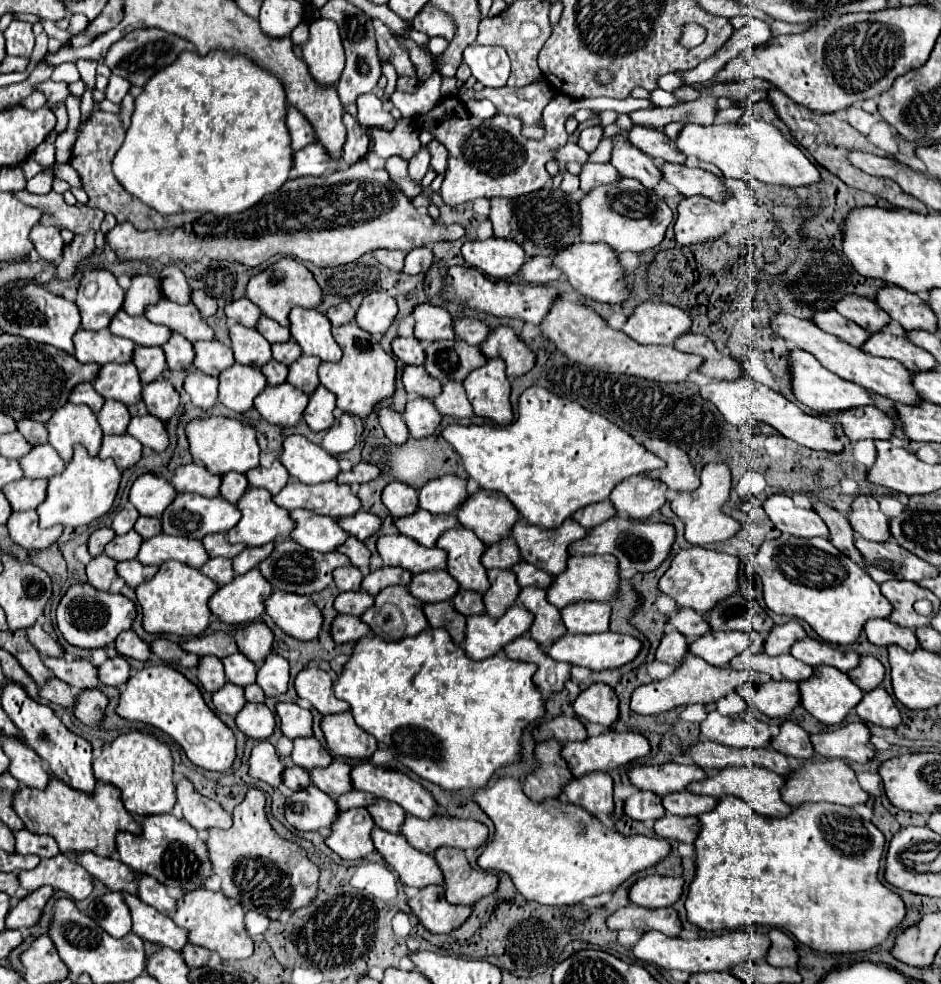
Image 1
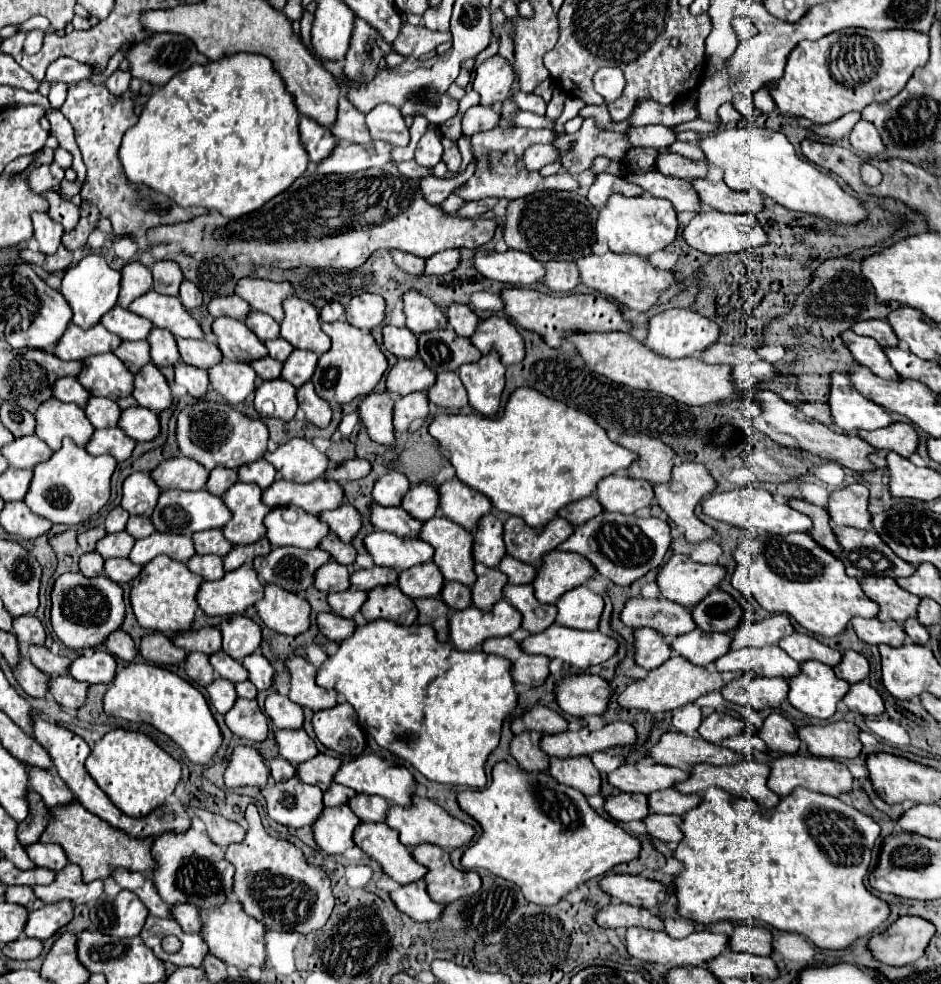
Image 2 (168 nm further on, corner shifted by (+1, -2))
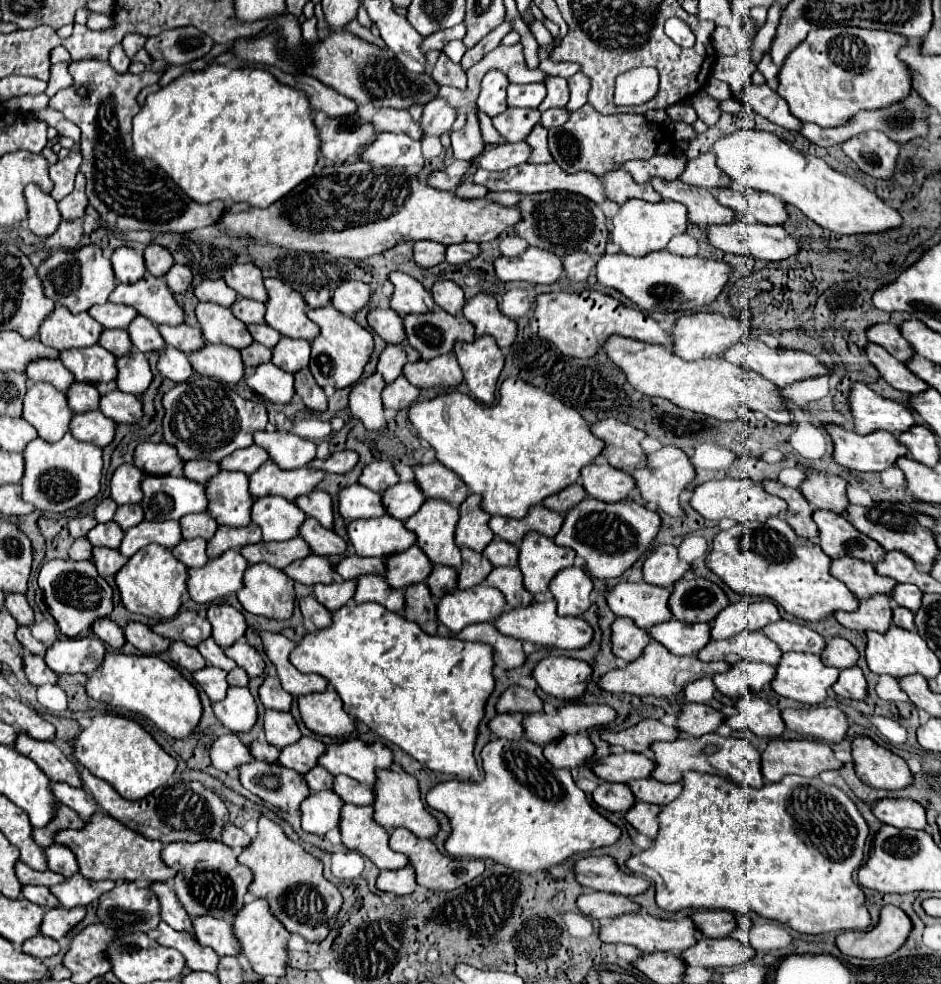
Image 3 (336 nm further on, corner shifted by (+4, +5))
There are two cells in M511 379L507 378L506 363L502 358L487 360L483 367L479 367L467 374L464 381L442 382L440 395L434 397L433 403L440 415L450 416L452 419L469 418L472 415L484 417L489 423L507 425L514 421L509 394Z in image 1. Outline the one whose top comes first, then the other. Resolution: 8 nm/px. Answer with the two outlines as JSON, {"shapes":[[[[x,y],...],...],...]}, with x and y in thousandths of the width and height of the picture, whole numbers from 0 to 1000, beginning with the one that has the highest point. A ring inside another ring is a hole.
{"shapes":[[[[533,364],[518,366],[513,373],[497,379],[491,391],[505,422],[529,432],[546,428],[541,408],[543,385],[539,384],[538,369]]],[[[489,387],[470,388],[468,401],[459,407],[464,419],[470,423],[478,423],[484,427],[486,425],[498,425],[504,422],[503,414],[496,405],[494,394]]]]}

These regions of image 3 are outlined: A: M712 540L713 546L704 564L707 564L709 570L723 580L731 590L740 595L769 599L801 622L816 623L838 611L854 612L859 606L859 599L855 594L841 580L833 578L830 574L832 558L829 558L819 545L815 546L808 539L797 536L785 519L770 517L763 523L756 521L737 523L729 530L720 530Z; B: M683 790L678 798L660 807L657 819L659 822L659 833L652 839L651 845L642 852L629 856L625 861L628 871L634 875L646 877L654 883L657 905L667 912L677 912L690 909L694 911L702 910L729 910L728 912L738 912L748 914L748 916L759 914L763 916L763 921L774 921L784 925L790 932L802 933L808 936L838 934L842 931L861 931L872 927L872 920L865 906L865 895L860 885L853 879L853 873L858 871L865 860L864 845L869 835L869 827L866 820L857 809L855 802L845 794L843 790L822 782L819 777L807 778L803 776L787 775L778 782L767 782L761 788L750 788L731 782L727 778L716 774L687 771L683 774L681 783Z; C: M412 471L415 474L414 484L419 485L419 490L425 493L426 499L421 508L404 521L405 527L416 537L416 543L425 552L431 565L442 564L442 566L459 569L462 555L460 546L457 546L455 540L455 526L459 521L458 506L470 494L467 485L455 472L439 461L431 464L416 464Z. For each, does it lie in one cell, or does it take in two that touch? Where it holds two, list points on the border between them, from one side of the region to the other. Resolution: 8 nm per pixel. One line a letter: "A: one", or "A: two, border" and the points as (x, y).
A: one
B: one
C: two, border (426, 498), (444, 499), (457, 506)

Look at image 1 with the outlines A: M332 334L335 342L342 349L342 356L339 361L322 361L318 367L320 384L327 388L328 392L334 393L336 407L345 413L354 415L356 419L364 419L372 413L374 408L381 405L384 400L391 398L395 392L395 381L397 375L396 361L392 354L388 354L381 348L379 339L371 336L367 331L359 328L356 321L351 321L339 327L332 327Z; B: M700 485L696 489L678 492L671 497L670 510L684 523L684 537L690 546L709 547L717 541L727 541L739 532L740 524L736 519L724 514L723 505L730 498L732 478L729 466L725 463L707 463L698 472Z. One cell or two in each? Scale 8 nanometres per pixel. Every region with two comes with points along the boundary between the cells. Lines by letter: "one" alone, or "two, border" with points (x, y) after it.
A: one
B: one

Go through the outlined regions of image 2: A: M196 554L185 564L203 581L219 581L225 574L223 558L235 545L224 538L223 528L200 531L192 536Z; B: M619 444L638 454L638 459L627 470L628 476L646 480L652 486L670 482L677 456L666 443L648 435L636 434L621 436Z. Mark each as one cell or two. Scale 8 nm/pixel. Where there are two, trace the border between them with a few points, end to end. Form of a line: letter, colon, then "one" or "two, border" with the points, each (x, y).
A: two, border (196, 554), (213, 553), (223, 557)
B: one

